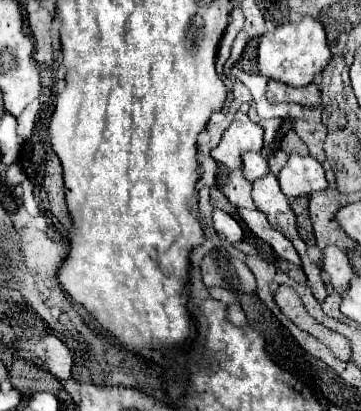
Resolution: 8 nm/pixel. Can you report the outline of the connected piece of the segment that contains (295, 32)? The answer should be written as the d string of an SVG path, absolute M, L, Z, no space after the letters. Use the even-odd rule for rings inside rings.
M303 17L297 23L283 23L273 33L265 33L259 41L259 71L275 81L293 85L293 87L305 87L313 81L315 73L323 71L323 67L329 63L331 51L327 45L325 29L315 17Z

